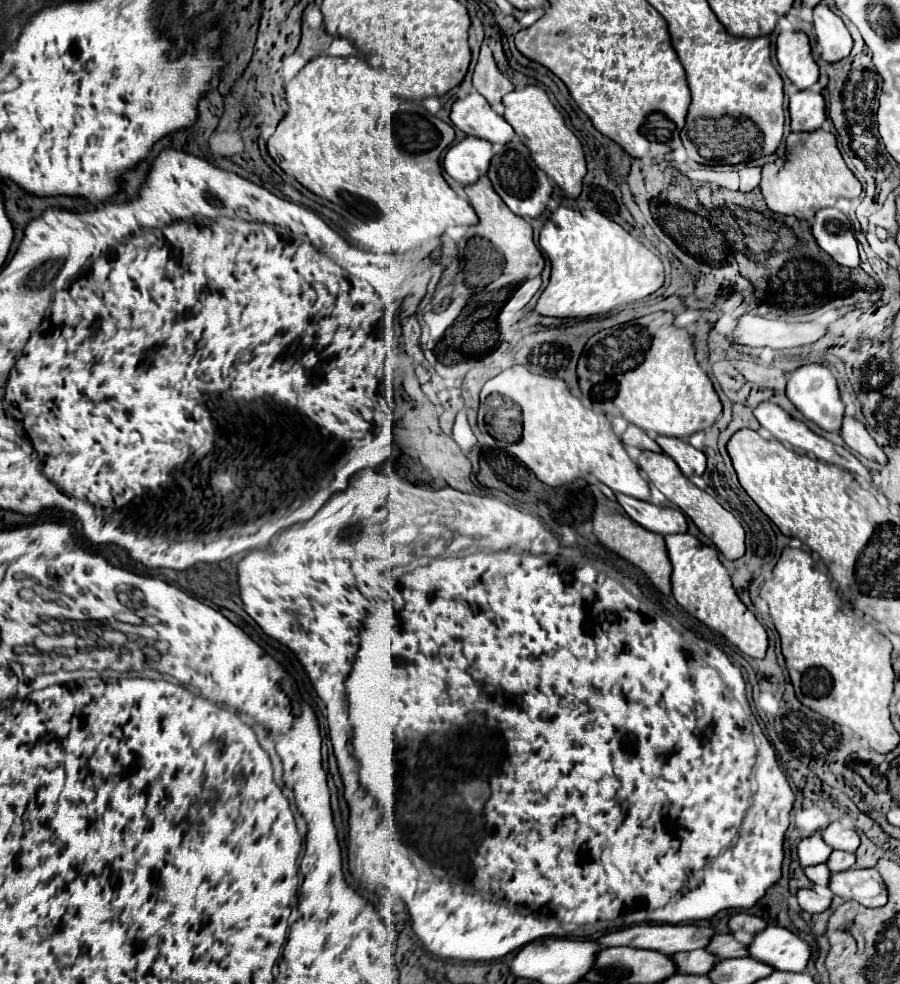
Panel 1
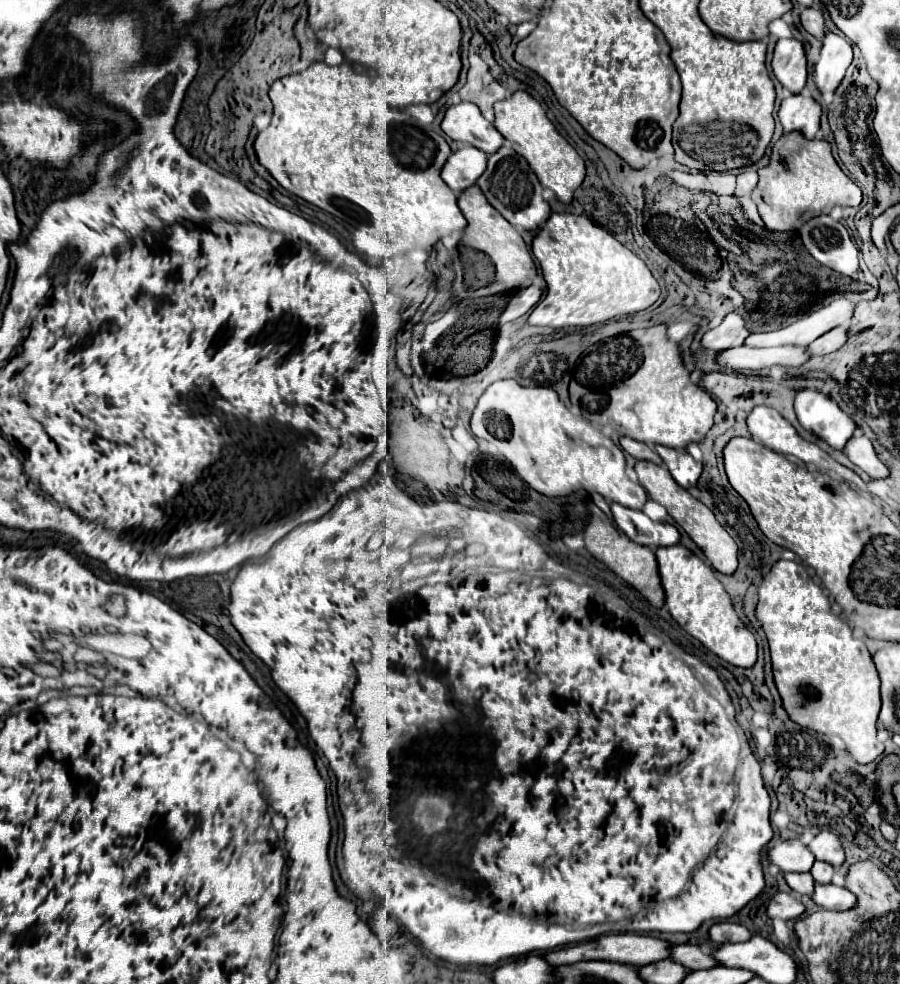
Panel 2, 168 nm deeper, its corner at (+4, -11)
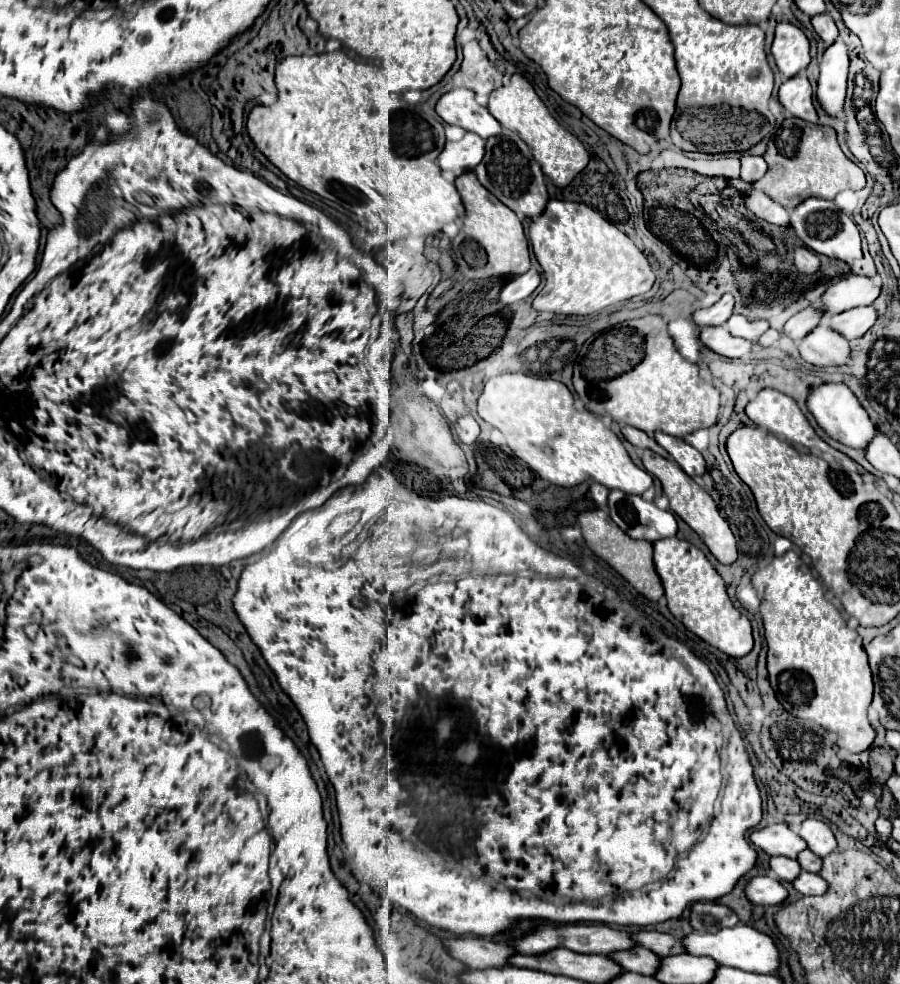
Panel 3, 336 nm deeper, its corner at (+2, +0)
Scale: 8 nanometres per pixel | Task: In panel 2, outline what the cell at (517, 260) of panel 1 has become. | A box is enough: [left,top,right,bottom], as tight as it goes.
[458,186,536,298]

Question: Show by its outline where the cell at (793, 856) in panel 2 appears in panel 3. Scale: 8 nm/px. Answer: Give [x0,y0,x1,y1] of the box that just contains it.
[750,823,806,859]

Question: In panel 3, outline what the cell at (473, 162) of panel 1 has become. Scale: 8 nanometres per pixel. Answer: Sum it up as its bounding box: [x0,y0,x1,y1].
[438,133,484,175]

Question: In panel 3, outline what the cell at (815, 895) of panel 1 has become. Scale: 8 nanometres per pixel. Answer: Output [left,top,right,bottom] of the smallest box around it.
[744,877,788,905]

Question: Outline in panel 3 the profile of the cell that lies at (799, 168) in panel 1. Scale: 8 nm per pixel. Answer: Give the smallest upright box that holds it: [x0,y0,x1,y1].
[754,117,866,207]

